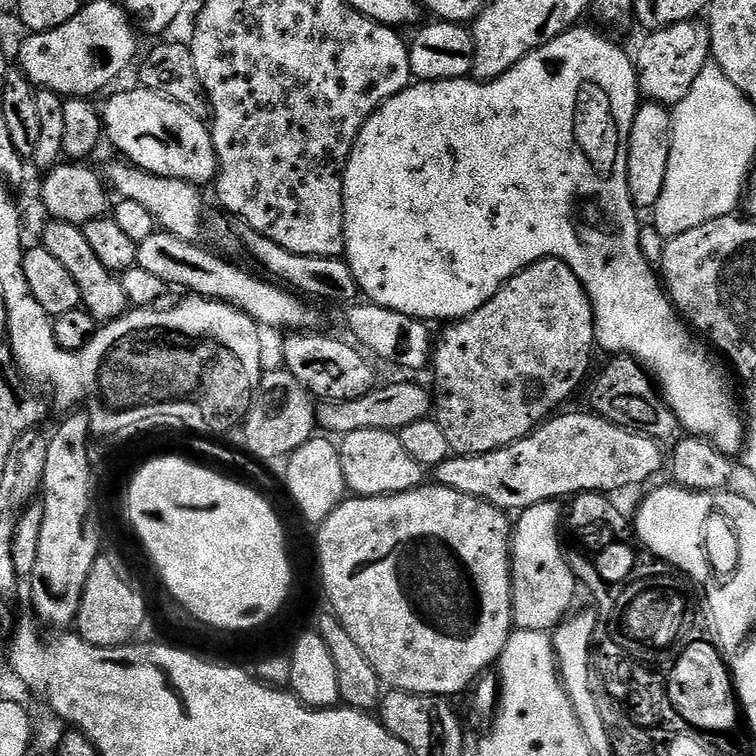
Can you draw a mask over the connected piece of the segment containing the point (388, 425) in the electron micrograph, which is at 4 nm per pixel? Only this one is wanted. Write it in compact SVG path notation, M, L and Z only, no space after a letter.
M388 384L385 388L381 386L373 387L372 391L366 393L362 398L353 400L338 400L335 402L324 402L317 407L316 422L321 429L325 428L328 432L340 432L347 434L354 430L386 430L396 432L399 429L410 426L410 422L429 419L430 413L434 408L434 396L420 384Z

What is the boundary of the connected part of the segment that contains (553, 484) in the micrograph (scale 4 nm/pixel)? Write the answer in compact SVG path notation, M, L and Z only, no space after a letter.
M583 411L568 412L565 416L553 415L529 436L502 450L490 450L477 456L449 455L447 460L438 462L438 466L431 469L431 479L450 490L458 490L462 494L470 494L474 498L490 502L495 508L523 510L533 508L538 502L560 502L563 501L563 496L571 498L582 492L616 494L619 488L646 483L663 464L665 467L666 452L659 440L653 440L643 431L612 424L591 411Z

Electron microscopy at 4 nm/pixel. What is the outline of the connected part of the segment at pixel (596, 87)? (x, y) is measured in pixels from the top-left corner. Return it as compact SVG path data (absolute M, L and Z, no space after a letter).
M584 27L569 28L561 36L556 36L541 48L526 54L510 70L493 80L426 80L413 83L397 96L390 97L362 126L344 171L344 256L352 276L356 279L357 289L363 295L365 292L368 295L365 297L371 303L398 310L402 314L413 316L415 320L425 322L462 320L474 314L474 310L478 310L486 302L490 302L490 298L498 294L498 290L507 280L514 278L534 262L549 258L566 262L566 266L570 266L570 270L574 270L574 274L582 282L592 304L597 345L612 352L608 354L630 356L633 360L639 360L663 396L668 409L680 419L681 429L693 436L703 436L725 456L735 457L735 452L737 455L744 446L746 420L742 415L733 381L724 380L724 372L720 369L721 361L676 311L676 305L672 303L672 297L668 295L657 269L642 254L642 221L636 217L638 209L632 203L632 195L628 193L628 139L634 114L642 100L640 87L636 84L633 57L629 53L627 56L610 37L599 36L594 29Z

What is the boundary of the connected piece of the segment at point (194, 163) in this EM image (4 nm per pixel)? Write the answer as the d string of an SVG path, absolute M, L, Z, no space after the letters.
M133 86L129 92L120 92L102 104L102 119L107 143L109 140L127 163L135 164L152 176L185 180L197 186L211 185L215 181L216 151L209 125L201 117L190 114L190 110L178 106L178 102L170 102L150 90Z

